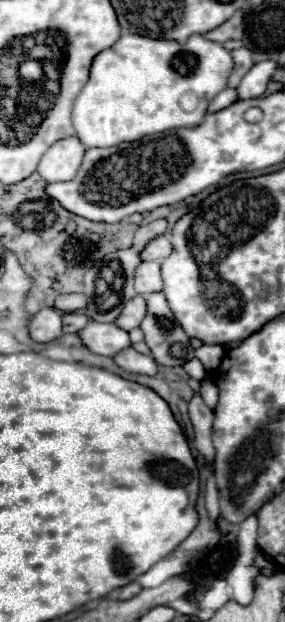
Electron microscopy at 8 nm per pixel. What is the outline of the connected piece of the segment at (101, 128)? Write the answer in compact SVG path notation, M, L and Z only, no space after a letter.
M124 34L116 46L96 56L90 80L74 102L76 136L86 148L94 148L134 142L172 128L194 128L204 120L210 100L226 88L230 72L230 52L200 34L190 36L186 44Z

